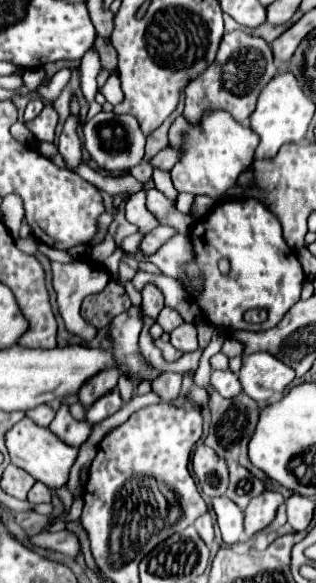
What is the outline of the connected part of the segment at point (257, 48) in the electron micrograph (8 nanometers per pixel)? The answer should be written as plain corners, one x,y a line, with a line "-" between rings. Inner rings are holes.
230,31
222,37
218,55
214,63
198,75
192,83
188,83
184,95
186,95
186,107
184,117
190,125
198,125
200,119
206,113
212,111
228,111
234,119
244,119
254,113
256,99
262,91
262,87
276,75
278,67
274,61
274,53
268,41
256,35
248,35
244,31

